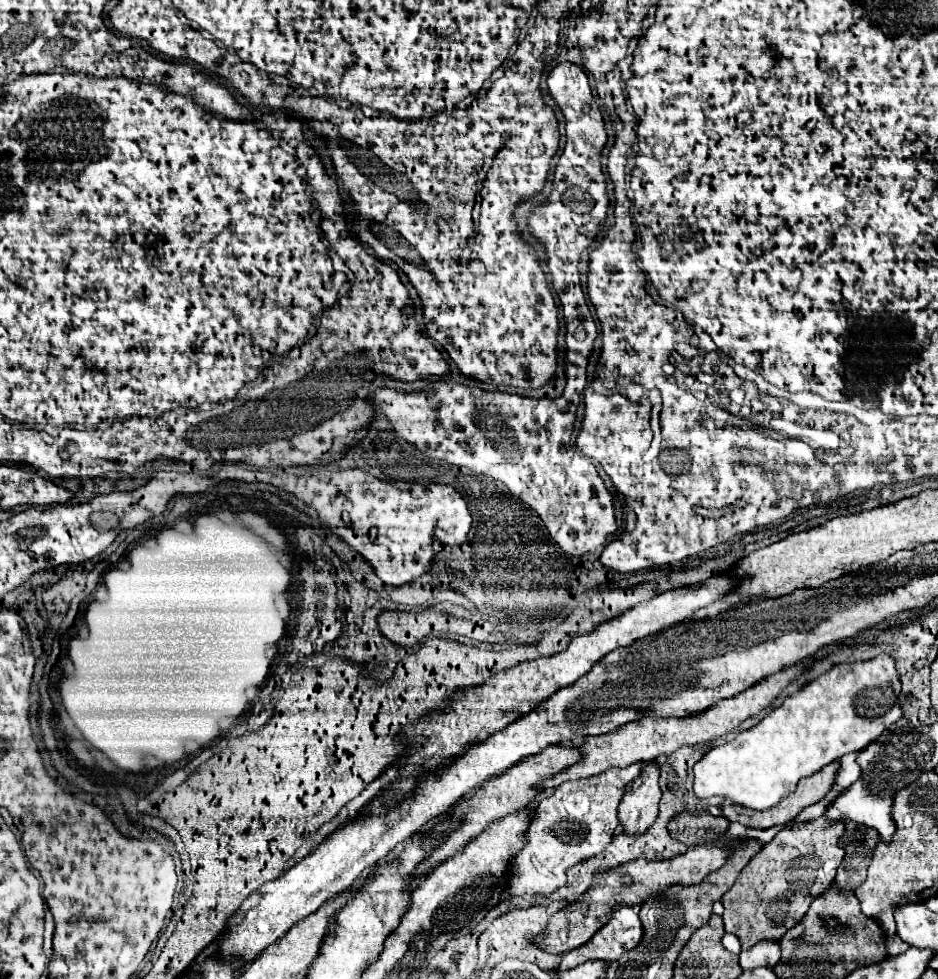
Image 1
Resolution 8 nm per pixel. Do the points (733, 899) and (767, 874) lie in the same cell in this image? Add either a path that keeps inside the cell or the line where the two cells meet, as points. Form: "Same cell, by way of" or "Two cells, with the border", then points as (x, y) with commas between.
Same cell, by way of (749, 884)

